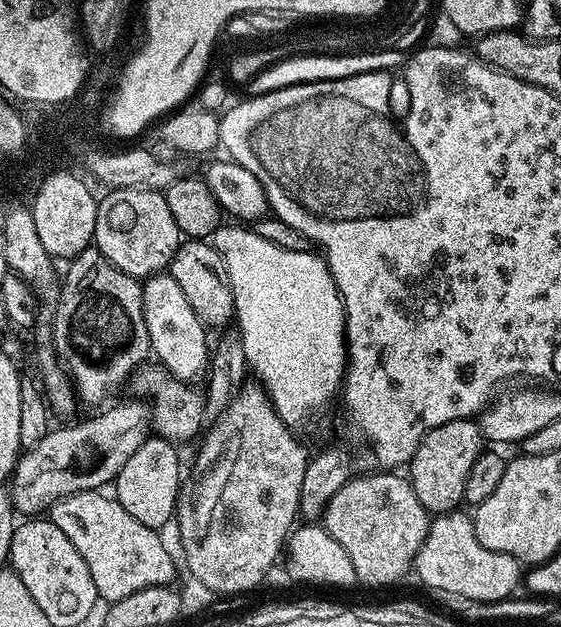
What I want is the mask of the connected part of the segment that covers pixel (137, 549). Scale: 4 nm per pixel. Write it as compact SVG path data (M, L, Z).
M102 490L93 492L77 492L50 507L48 518L60 530L64 530L68 542L80 550L80 558L88 562L88 574L92 574L92 582L96 582L96 590L103 601L113 602L120 598L128 598L128 594L136 594L136 590L160 588L171 583L174 576L174 560L161 540L159 533L153 528L144 526L144 522L136 522L124 506L113 495L105 496Z

